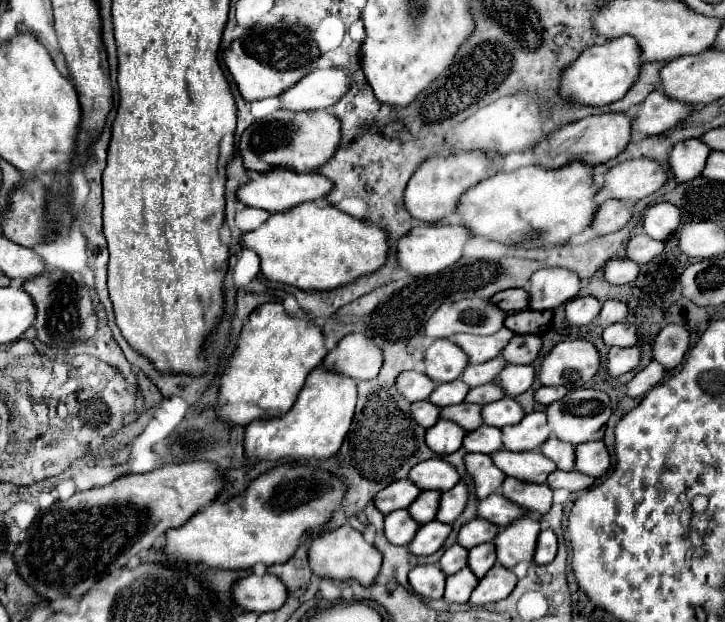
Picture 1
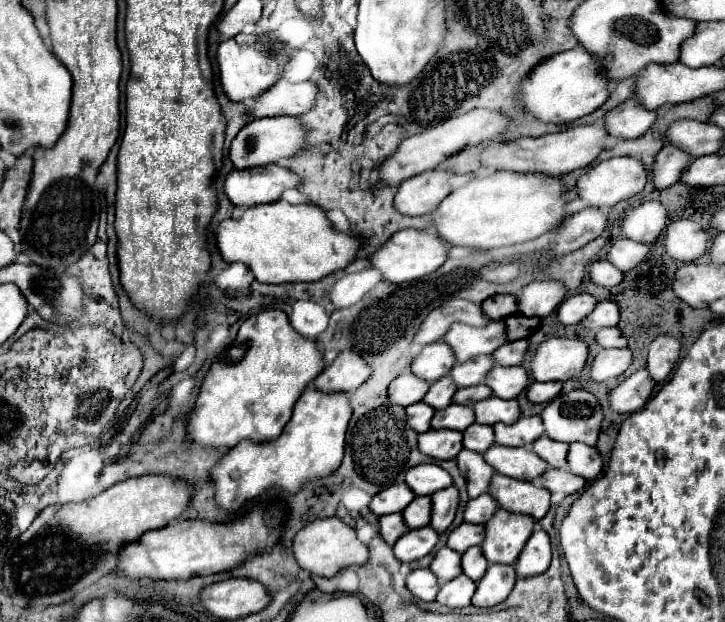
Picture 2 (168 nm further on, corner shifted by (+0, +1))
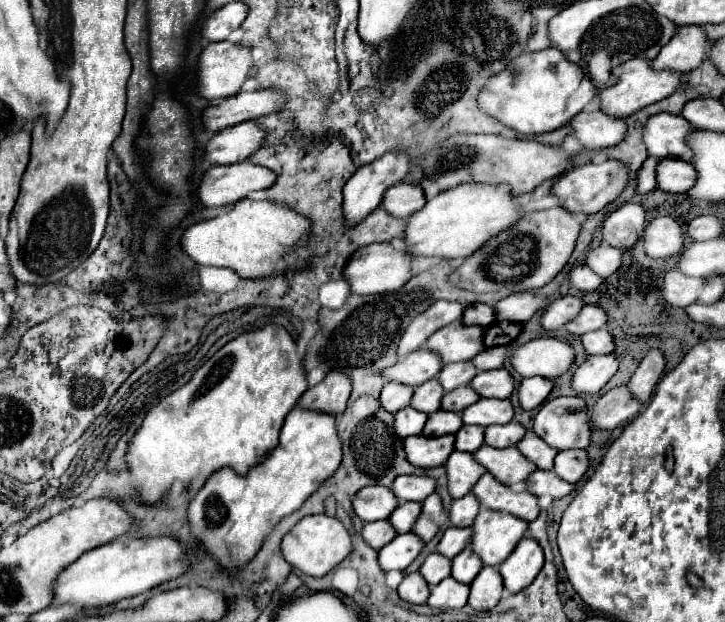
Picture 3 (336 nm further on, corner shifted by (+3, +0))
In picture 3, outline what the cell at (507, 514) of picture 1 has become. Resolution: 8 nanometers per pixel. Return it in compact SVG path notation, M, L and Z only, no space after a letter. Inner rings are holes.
M467 493L461 499L455 499L449 509L449 519L453 527L471 527L479 513L479 501L473 493Z

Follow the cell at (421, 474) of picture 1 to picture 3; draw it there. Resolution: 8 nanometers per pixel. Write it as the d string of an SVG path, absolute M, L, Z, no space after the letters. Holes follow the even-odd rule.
M401 475L393 481L391 491L399 501L425 501L435 491L435 479L425 475Z

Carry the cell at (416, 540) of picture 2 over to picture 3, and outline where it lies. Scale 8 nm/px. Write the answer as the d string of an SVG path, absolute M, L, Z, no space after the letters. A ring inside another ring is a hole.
M413 533L397 535L389 545L379 551L379 565L383 571L403 571L407 569L415 557L421 553L423 541Z

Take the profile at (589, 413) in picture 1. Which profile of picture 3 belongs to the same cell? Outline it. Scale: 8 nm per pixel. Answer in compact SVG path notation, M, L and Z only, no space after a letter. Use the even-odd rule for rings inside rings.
M557 397L541 405L533 419L533 433L557 451L587 449L591 421L581 397Z

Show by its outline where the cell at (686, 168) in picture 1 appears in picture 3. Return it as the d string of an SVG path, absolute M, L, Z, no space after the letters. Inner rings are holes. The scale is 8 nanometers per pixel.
M655 157L645 159L645 163L637 171L637 193L649 193L657 187L657 181L655 181L657 163L659 163L659 159L655 159Z

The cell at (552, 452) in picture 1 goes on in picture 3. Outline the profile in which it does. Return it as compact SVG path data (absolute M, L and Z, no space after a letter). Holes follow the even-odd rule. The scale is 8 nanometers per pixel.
M527 435L515 447L521 451L523 457L533 461L537 469L547 469L547 471L553 469L553 459L557 455L557 449L551 449L541 437Z

